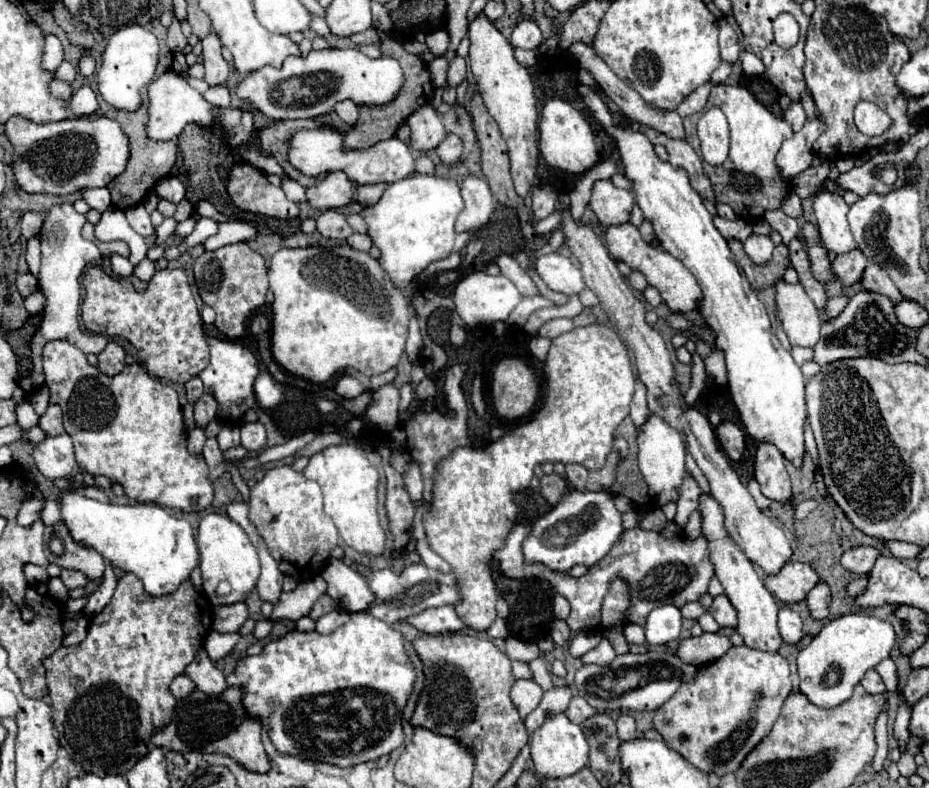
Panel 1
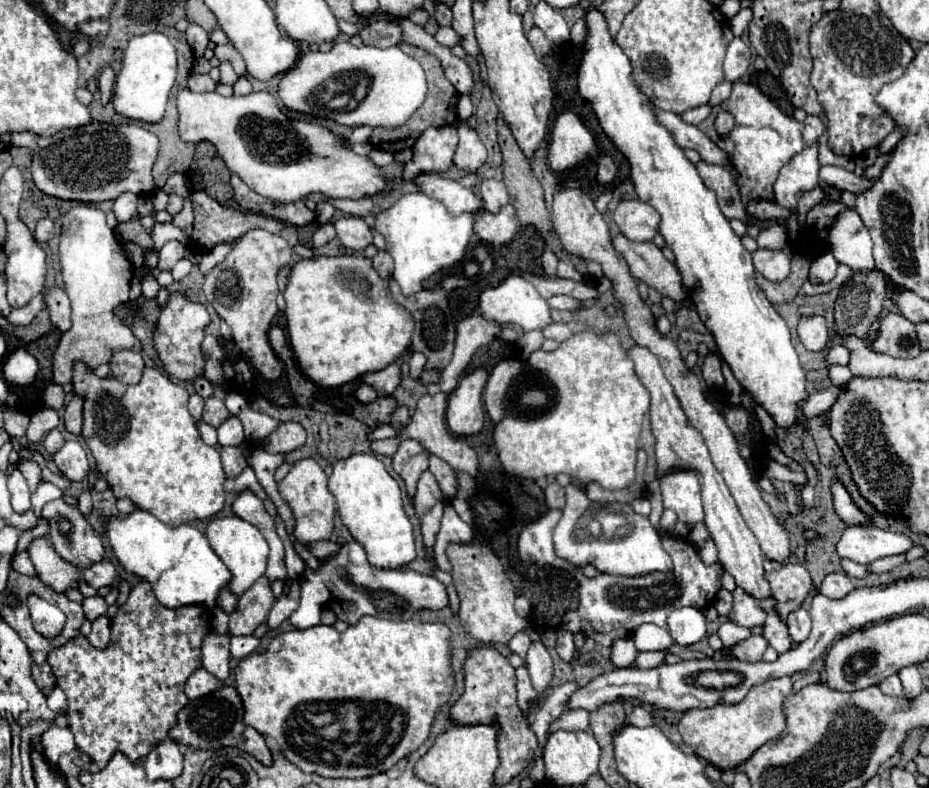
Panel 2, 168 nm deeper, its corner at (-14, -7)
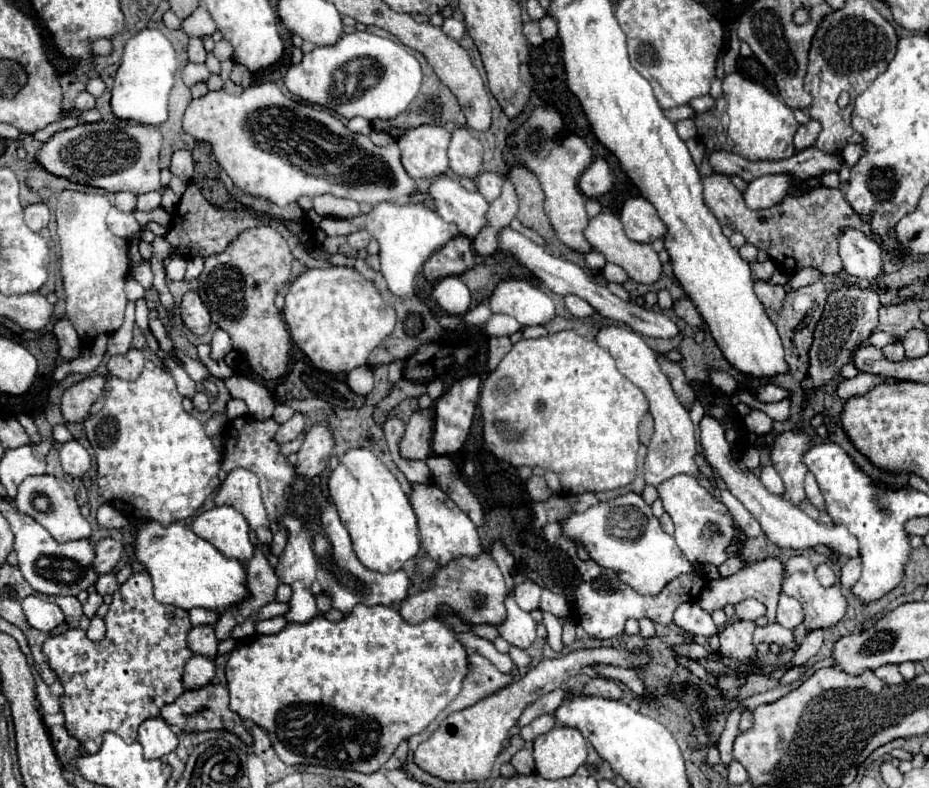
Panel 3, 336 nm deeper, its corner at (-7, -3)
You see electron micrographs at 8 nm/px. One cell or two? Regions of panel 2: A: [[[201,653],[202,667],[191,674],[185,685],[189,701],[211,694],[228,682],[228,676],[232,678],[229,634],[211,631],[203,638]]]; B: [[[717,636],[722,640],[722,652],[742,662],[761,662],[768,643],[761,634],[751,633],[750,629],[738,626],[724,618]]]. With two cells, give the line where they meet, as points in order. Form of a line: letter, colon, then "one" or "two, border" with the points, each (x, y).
A: two, border (202, 667), (211, 673), (221, 684)
B: two, border (753, 633), (730, 647), (723, 647)

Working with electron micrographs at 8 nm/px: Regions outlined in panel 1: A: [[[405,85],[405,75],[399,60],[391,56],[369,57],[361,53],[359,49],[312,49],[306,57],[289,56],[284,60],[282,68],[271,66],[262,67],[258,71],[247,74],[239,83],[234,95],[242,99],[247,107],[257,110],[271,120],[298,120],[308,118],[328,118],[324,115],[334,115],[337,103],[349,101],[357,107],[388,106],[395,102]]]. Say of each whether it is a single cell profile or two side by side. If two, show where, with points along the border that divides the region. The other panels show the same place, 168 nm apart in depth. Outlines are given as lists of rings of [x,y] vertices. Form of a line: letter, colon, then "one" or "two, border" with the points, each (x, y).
A: one

